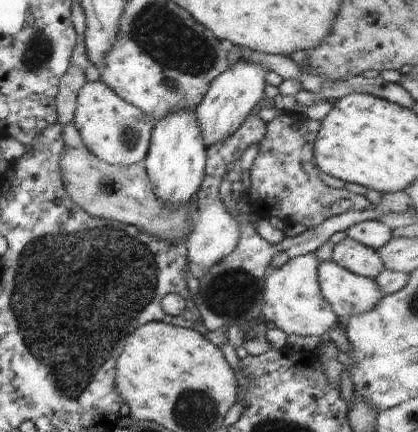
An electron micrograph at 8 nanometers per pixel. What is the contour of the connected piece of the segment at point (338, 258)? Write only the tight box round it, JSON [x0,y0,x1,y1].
[331,237,385,280]

